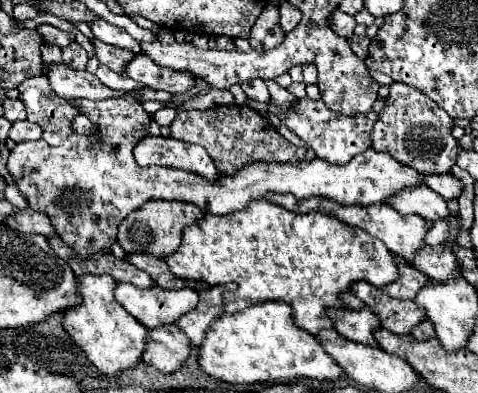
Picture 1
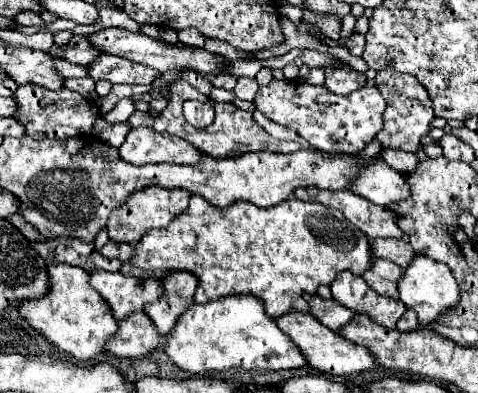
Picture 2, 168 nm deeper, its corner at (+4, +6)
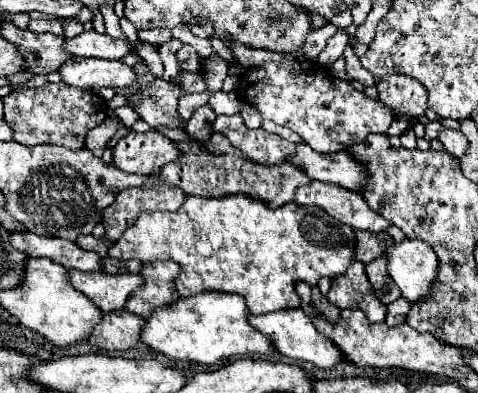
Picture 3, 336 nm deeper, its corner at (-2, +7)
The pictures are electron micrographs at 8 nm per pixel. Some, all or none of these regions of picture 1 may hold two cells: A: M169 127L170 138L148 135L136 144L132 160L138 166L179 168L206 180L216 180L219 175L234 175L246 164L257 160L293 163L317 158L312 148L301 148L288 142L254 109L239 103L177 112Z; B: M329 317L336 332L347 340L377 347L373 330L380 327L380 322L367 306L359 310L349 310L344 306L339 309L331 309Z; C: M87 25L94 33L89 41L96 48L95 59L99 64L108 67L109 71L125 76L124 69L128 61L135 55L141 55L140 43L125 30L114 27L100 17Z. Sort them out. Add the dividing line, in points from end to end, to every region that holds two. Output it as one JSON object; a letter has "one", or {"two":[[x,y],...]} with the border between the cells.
{"A":{"two":[[171,137],[201,146],[212,160],[219,174]]},"B":"one","C":{"two":[[94,37],[98,37],[106,43],[130,50],[134,55]]}}

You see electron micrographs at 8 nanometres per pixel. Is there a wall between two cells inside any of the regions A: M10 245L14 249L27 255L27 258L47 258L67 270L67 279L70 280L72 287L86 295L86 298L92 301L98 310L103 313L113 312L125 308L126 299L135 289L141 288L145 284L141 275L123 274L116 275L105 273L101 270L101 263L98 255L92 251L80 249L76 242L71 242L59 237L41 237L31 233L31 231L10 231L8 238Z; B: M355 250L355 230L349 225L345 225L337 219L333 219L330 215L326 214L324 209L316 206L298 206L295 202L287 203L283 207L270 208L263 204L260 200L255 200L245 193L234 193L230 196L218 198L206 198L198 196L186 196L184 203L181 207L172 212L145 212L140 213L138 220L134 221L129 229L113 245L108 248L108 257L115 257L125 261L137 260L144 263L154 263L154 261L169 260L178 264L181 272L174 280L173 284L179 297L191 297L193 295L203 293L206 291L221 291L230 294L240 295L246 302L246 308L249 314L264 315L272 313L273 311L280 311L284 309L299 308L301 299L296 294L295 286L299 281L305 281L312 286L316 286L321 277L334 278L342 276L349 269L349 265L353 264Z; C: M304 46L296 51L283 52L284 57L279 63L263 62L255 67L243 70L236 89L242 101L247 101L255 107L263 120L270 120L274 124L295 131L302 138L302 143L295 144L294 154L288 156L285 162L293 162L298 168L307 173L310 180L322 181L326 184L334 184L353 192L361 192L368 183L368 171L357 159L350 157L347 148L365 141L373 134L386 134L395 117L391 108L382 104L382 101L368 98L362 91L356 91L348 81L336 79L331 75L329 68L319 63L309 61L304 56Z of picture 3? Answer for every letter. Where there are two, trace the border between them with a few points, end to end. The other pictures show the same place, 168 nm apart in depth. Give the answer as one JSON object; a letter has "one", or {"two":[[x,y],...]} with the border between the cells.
{"A":{"two":[[67,270],[84,271],[100,270]]},"B":"one","C":{"two":[[302,142],[305,142],[313,150],[323,153],[346,150]]}}

